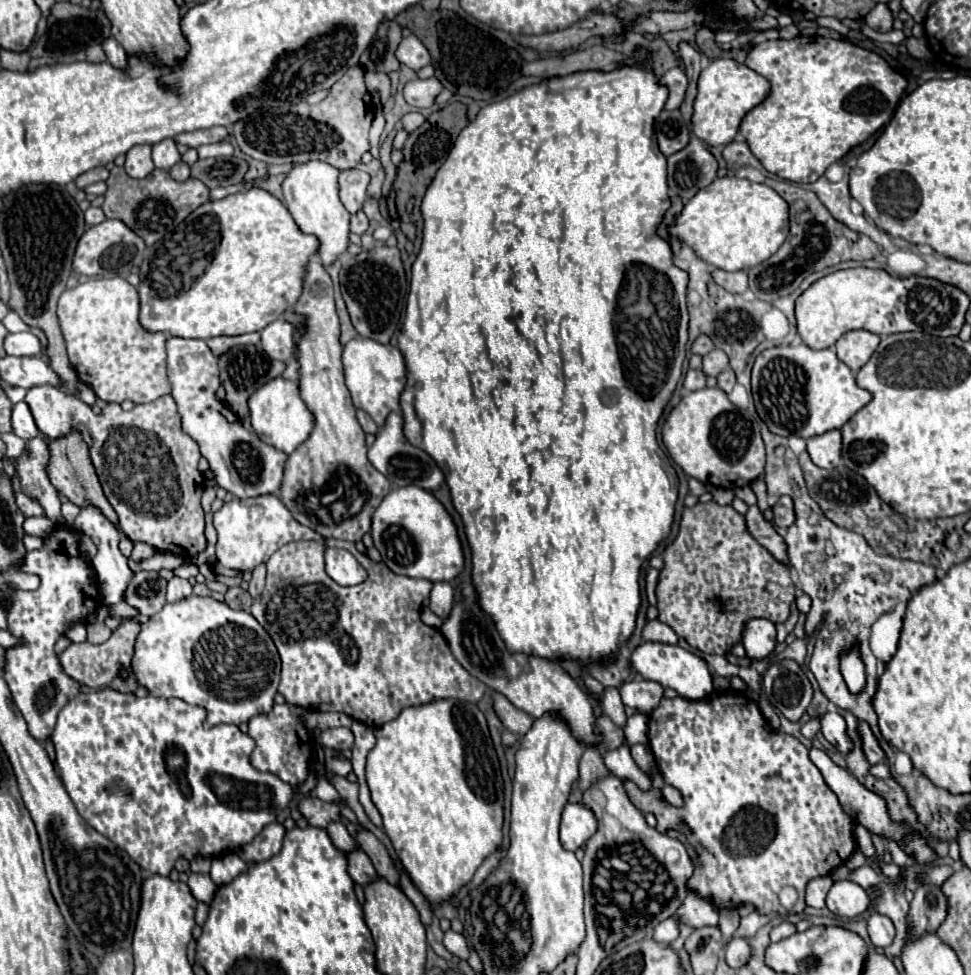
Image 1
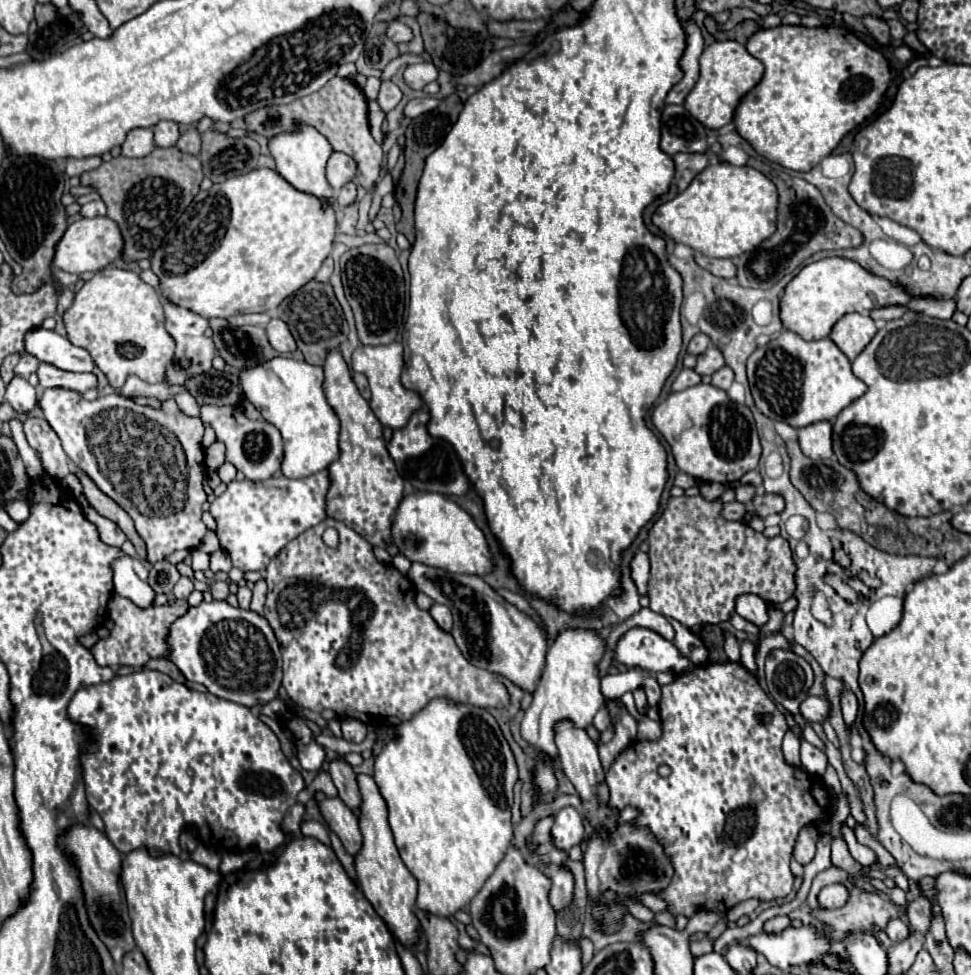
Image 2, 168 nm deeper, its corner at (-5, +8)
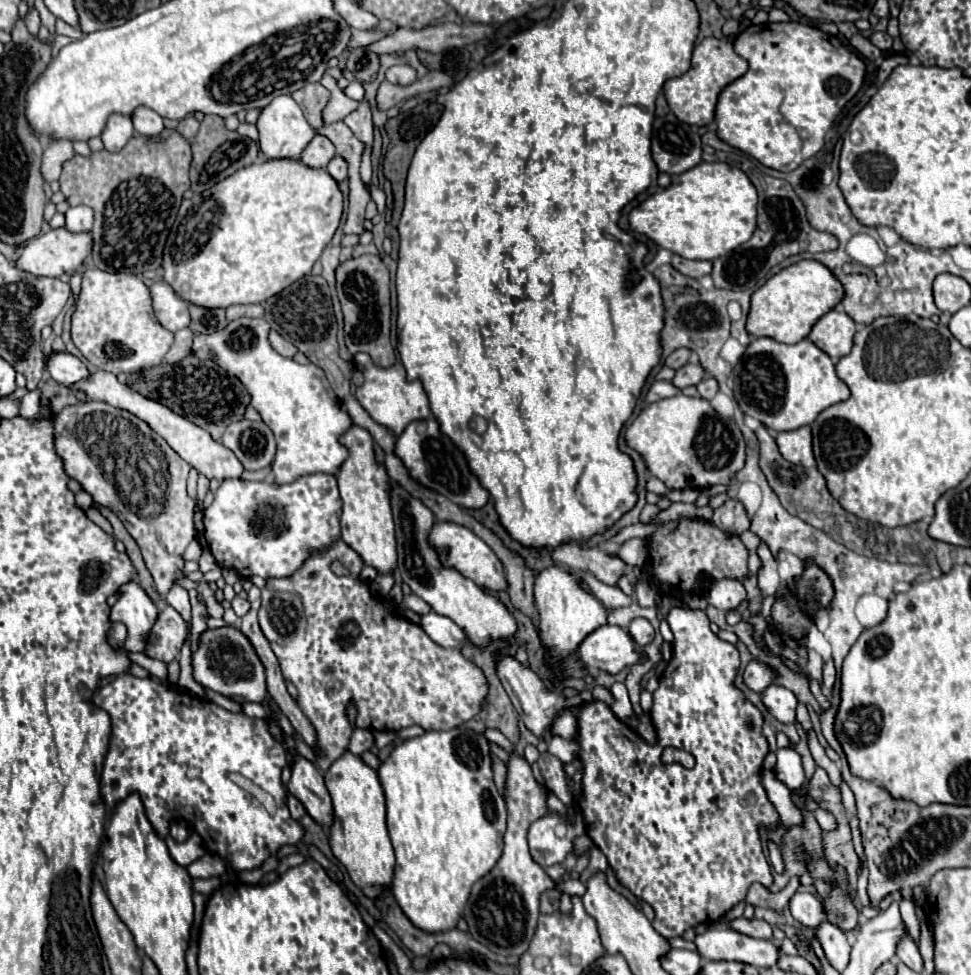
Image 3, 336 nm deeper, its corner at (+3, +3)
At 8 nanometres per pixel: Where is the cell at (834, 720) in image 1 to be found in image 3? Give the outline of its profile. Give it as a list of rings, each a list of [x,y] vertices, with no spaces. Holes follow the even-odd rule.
[[[767,686],[761,692],[761,700],[769,714],[777,718],[779,722],[795,722],[795,708],[797,708],[797,698],[791,690],[783,686]]]

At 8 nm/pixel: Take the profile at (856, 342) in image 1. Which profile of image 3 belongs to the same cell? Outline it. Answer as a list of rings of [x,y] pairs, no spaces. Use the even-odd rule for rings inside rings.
[[[829,310],[823,314],[809,332],[809,340],[821,348],[833,362],[849,354],[855,336],[855,322],[843,310]]]

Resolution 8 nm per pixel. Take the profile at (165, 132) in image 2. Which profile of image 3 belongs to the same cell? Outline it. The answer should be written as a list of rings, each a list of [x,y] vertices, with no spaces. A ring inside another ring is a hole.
[[[137,106],[137,110],[133,110],[131,114],[131,120],[135,130],[143,136],[157,136],[165,128],[163,118],[157,112],[149,110],[147,106]]]

